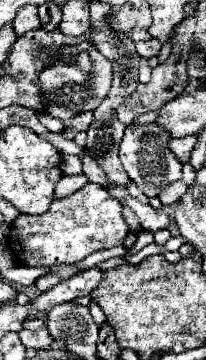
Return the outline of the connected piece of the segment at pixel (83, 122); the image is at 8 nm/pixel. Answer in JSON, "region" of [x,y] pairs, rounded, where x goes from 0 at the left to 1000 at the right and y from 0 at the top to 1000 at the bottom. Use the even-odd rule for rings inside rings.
{"region":[[[393,311],[383,322],[354,322],[354,328],[335,328],[335,333],[316,339],[306,378],[345,389],[345,383],[354,383],[374,367],[393,367],[393,361],[422,361],[422,356],[432,356],[432,344],[442,344],[442,333],[451,333],[451,311]]]}

